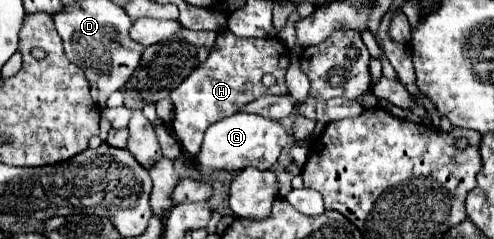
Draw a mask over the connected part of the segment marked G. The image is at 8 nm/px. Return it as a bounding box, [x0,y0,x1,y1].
[195,113,299,173]

